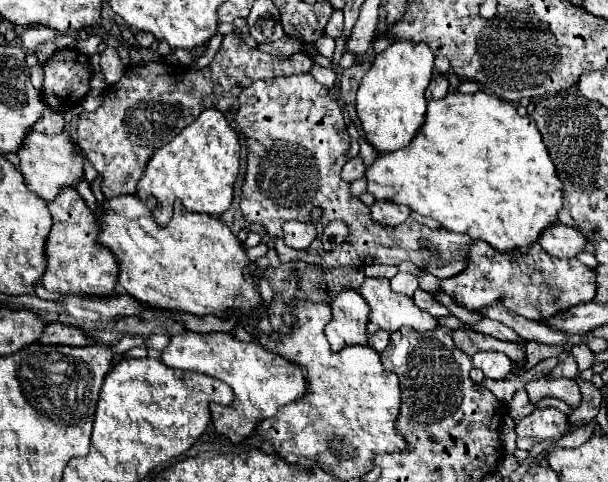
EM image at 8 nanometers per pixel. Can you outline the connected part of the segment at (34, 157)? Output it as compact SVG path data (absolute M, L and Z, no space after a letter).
M29 130L29 136L25 136L25 144L21 144L21 152L17 152L17 158L19 172L23 174L27 188L47 202L57 196L57 190L61 186L75 186L83 176L83 158L75 152L69 136L63 132L57 136L45 136Z

